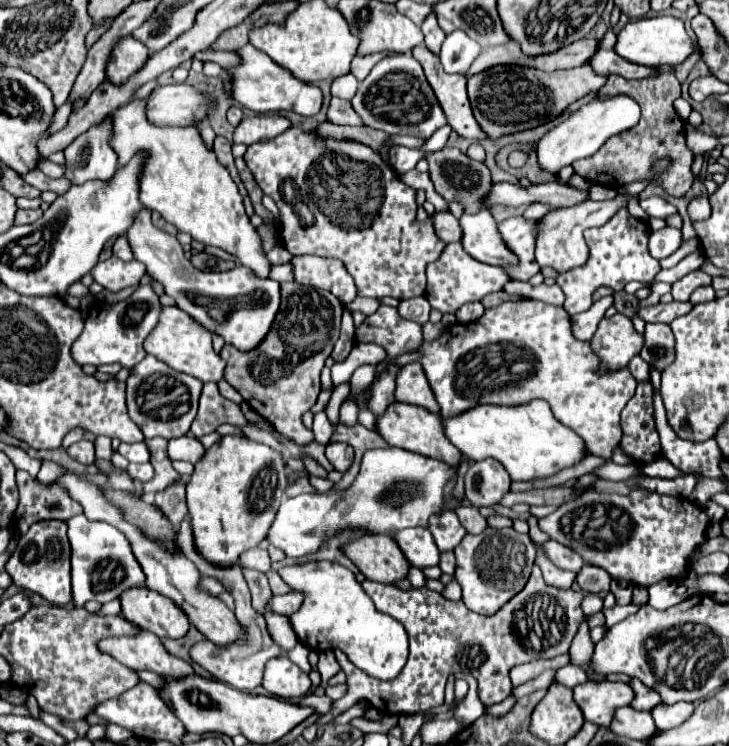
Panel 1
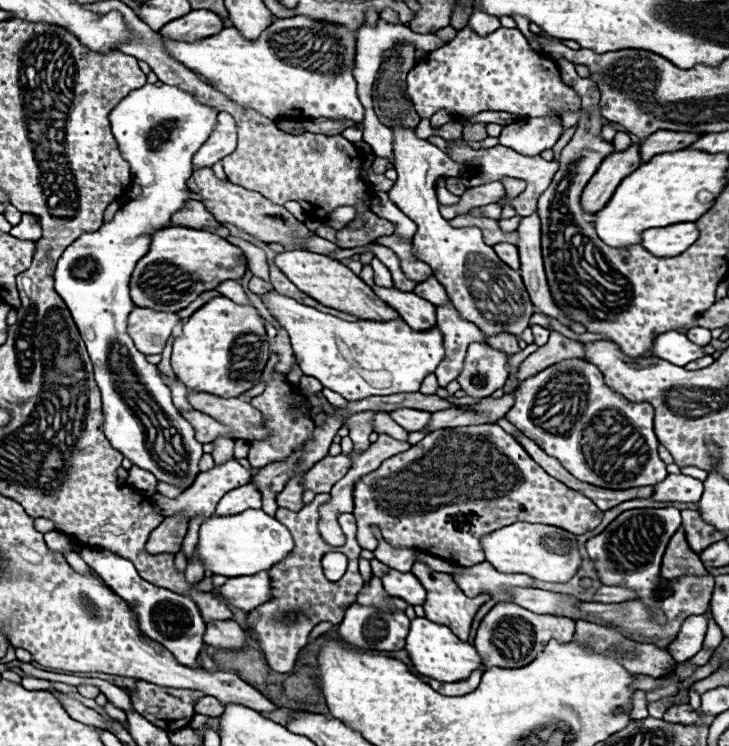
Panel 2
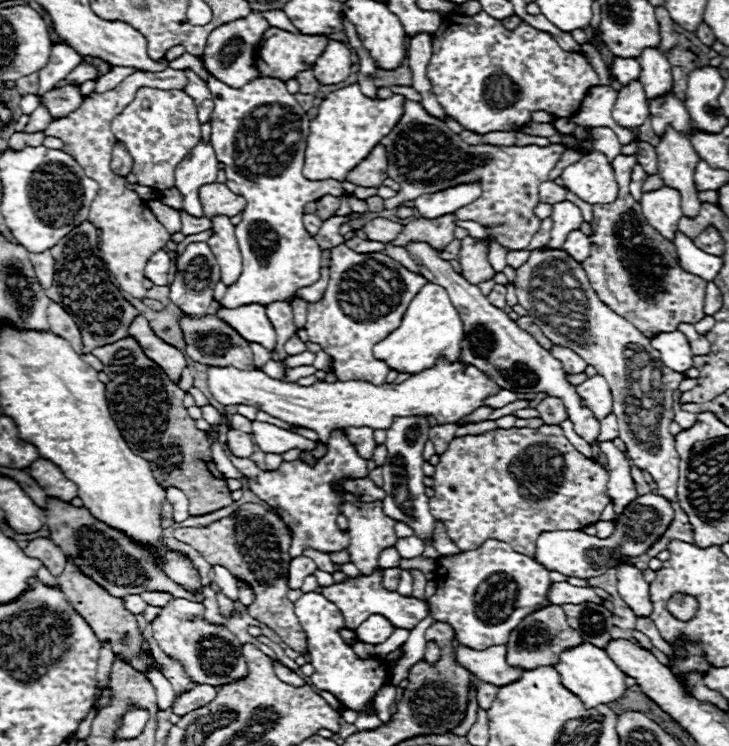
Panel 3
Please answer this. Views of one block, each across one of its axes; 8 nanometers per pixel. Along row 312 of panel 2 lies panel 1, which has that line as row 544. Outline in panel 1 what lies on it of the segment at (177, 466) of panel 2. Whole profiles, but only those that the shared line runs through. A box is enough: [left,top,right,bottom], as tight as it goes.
[68,514,144,608]

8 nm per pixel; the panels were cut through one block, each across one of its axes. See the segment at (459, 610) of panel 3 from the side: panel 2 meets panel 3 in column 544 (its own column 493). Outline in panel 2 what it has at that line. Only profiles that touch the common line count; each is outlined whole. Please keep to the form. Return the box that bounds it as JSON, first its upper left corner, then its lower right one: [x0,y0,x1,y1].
[454,562,532,602]

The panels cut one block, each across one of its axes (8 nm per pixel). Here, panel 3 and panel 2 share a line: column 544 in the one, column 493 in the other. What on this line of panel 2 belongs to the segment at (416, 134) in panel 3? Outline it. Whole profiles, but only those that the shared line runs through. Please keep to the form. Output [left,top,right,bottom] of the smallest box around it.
[448,140,560,216]

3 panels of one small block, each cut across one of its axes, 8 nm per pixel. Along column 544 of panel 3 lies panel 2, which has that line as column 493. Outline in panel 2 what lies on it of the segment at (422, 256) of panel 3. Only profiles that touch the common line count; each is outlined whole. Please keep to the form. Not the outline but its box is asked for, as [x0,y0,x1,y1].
[456,344,508,398]

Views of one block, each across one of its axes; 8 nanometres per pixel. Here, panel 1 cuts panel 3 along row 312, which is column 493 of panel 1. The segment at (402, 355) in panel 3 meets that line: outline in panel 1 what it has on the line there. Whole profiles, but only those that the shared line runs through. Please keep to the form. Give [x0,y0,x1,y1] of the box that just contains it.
[440,400,584,482]

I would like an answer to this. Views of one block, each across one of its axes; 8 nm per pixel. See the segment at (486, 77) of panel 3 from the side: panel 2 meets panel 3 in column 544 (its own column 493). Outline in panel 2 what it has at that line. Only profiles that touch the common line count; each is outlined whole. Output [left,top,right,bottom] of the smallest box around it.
[406,26,578,120]

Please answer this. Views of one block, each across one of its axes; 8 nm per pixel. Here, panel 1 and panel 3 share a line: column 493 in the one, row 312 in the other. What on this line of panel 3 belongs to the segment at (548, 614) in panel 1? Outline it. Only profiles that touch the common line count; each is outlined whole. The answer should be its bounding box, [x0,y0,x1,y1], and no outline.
[582,154,706,338]

